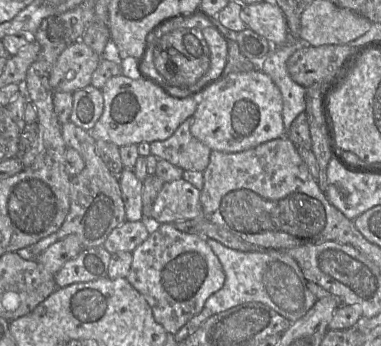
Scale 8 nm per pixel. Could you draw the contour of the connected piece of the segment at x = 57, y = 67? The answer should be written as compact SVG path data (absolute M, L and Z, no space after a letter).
M82 40L67 47L54 64L49 83L54 92L74 93L91 84L102 57Z

